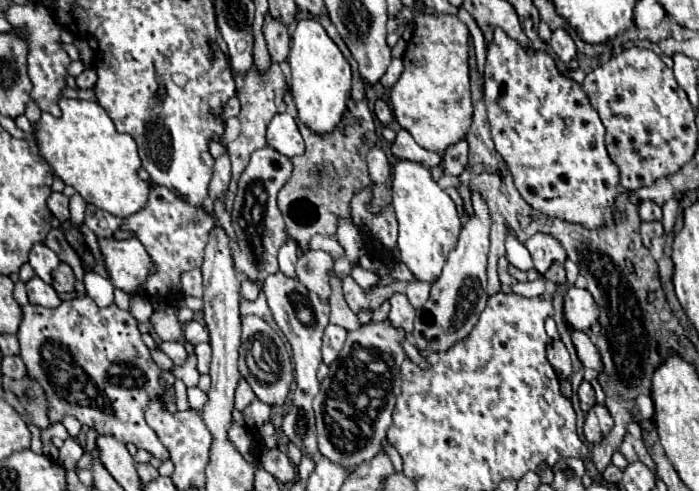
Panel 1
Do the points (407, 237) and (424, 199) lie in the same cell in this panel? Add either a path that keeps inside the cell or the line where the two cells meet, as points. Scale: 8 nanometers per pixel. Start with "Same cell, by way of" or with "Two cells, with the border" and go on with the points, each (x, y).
Same cell, by way of (408, 238)

